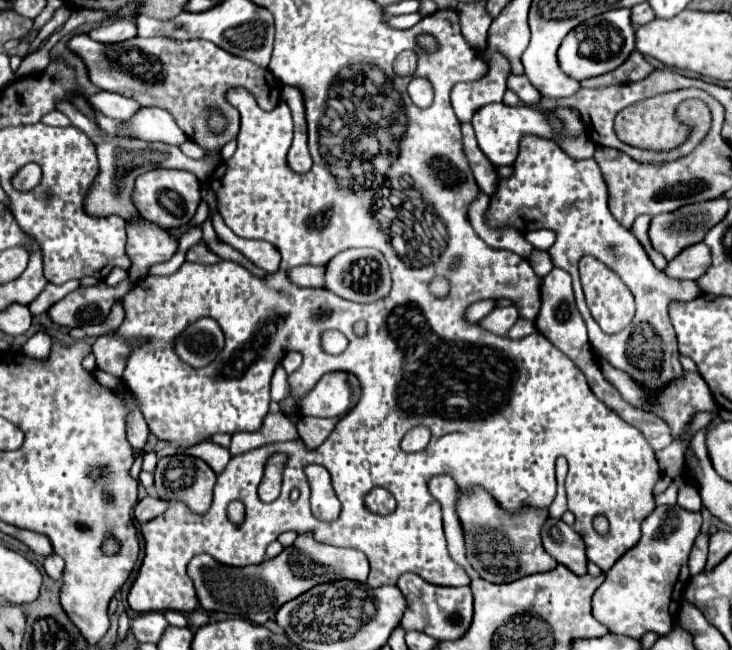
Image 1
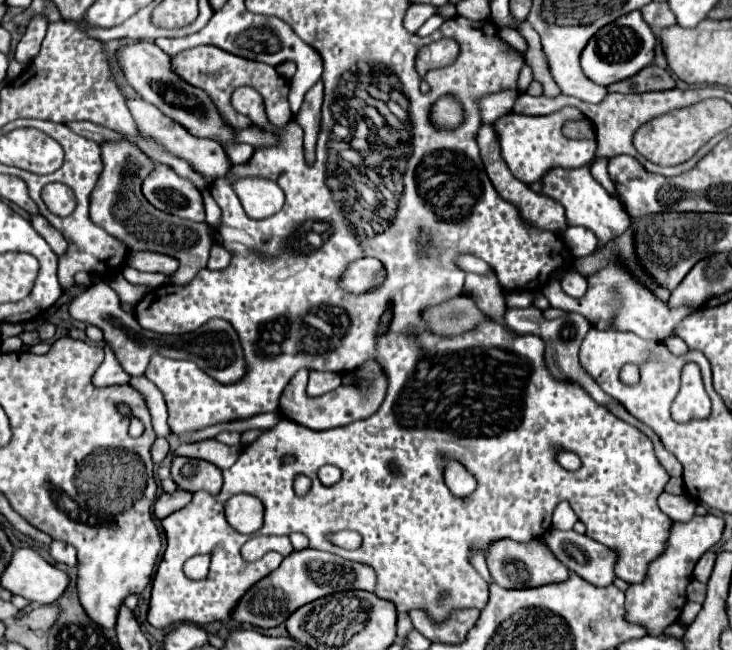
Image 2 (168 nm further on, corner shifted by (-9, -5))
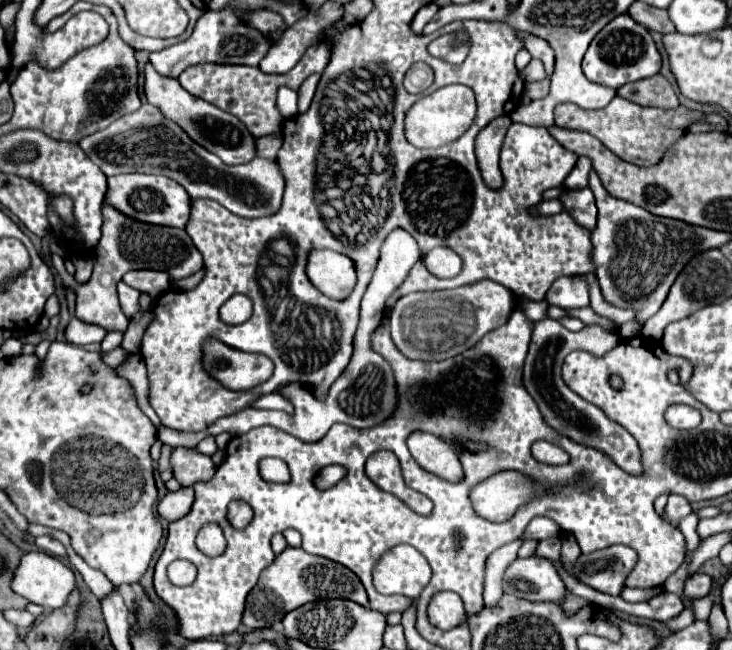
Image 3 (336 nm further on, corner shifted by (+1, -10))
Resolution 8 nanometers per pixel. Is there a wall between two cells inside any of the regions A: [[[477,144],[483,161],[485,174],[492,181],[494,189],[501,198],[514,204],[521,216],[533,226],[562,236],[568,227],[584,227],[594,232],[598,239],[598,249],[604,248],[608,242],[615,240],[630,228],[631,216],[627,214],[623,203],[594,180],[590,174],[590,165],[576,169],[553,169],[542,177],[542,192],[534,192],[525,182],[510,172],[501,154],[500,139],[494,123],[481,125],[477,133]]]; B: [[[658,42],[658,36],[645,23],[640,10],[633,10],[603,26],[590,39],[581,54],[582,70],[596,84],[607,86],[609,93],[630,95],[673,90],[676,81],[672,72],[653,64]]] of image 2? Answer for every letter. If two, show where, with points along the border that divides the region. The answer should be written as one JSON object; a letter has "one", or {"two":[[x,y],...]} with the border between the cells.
{"A":{"two":[[540,193],[555,199],[563,207],[564,217],[569,226]]},"B":{"two":[[652,62],[632,77],[615,81],[607,87]]}}

